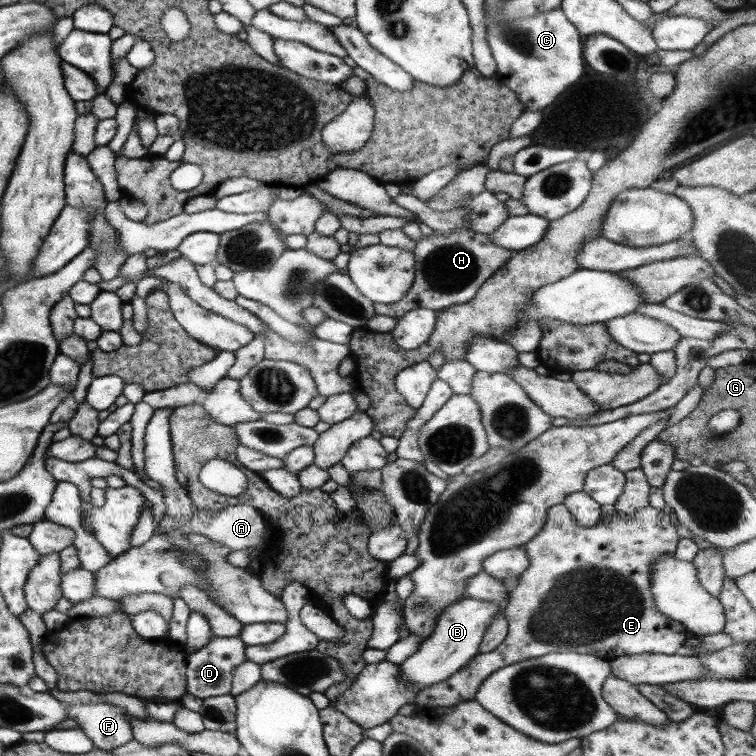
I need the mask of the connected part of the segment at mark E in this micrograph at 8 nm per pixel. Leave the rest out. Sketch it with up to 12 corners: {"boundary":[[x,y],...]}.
{"boundary":[[654,502],[580,526],[564,504],[524,545],[507,638],[415,703],[474,700],[492,672],[556,652],[674,655],[655,608],[675,555]]}

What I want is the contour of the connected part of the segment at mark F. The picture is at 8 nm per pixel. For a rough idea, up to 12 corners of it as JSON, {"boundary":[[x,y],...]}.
{"boundary":[[67,704],[67,718],[109,751],[133,739],[128,710]]}

